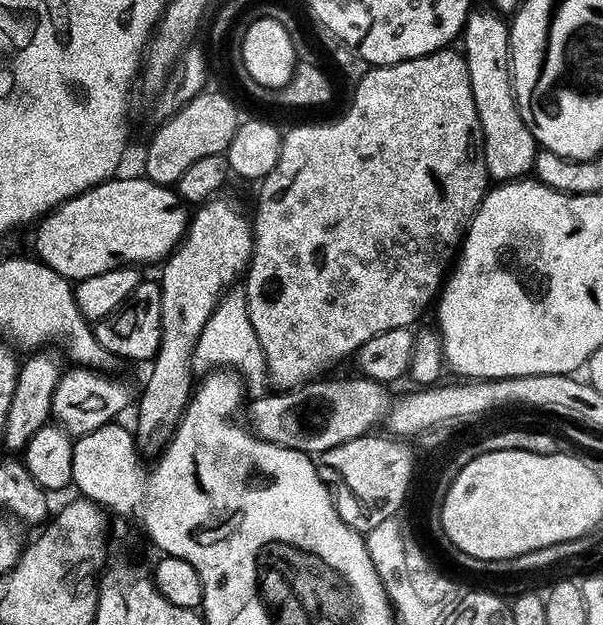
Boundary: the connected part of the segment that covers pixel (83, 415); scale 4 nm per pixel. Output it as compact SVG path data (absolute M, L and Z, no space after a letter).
M77 366L64 371L55 388L53 413L56 425L71 436L90 434L99 428L110 425L129 406L133 394L121 378L112 378L113 374L100 369Z

